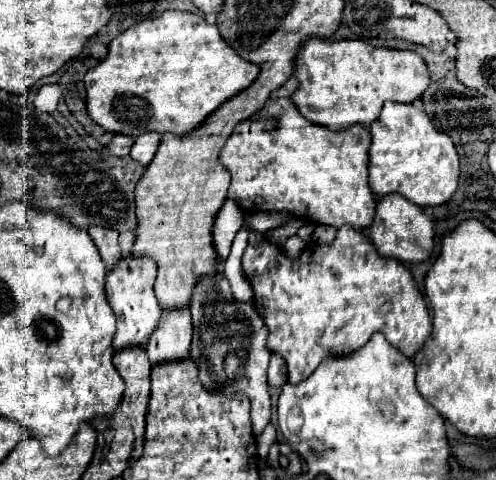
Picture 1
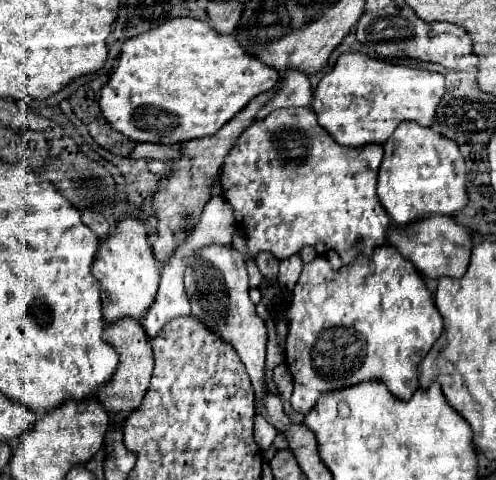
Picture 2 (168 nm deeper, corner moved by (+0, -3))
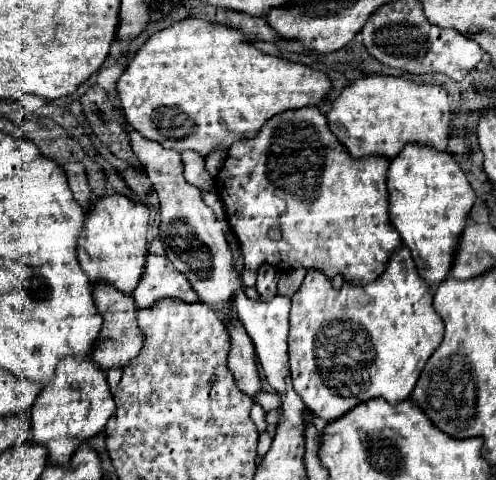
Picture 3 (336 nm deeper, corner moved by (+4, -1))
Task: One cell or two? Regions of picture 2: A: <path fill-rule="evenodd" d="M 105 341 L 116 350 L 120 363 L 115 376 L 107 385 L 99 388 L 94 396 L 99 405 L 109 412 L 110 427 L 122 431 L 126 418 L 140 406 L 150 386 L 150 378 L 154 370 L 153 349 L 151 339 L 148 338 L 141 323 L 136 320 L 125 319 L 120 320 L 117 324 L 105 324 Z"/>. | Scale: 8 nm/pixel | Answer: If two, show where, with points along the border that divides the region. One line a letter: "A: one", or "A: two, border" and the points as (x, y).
A: one

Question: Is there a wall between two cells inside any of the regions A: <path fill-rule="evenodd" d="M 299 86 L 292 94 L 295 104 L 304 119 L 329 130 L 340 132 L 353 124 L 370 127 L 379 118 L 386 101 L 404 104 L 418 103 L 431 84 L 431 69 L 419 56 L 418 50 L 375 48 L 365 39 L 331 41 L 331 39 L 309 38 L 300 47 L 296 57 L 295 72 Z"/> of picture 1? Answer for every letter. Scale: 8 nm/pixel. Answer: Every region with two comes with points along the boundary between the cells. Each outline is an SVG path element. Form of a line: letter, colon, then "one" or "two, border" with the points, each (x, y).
A: one

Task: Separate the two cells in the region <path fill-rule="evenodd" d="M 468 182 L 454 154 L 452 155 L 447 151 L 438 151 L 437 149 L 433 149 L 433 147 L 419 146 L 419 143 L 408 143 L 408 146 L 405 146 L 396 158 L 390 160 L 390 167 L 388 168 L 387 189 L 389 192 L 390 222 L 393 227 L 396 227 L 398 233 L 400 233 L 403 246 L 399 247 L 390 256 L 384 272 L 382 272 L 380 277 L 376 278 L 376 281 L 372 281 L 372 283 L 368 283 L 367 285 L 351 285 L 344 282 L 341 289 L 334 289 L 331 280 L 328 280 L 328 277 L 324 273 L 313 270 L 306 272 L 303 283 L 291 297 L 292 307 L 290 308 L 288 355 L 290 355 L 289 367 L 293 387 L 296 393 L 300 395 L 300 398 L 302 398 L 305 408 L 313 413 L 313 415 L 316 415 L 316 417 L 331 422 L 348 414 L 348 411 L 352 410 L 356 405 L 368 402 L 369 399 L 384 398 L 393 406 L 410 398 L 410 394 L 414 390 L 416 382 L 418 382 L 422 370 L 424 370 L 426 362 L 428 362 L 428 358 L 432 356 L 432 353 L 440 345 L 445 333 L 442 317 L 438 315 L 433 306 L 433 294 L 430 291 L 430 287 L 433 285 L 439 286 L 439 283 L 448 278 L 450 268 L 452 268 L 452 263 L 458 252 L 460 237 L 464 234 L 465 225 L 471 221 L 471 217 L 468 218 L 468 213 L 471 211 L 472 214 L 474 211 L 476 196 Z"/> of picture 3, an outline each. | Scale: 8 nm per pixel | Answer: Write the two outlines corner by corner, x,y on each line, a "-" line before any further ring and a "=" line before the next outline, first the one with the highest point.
408,143
396,158
390,160
387,189
390,222
415,259
420,277
429,287
439,286
449,274
458,252
465,225
471,221
476,196
456,156
433,147
=
401,246
394,251
394,254
390,256
390,259
388,260
384,272
382,272
380,277
376,278
376,281
372,281
372,283
360,286
344,282
341,289
334,289
331,280
328,280
328,277
326,277
324,273
310,270
306,272
303,283
291,298
292,307
290,308
288,355
290,355
289,367
293,387
296,390
296,393
300,395
300,398
302,398
305,408
313,413
313,415
316,415
316,417
320,417
320,419
328,422
348,414
348,411
352,410
356,405
368,402
369,399
384,398
388,403
391,403
392,406
409,399
410,394
416,386
416,382
418,382
418,379
422,374
422,370
424,370
426,362
428,362
428,358
432,356
432,353
434,353
436,348
440,345
445,333
442,317
438,315
433,306
432,291
430,291
430,287
426,281
420,277
415,259
412,258
412,252
409,251
406,246

